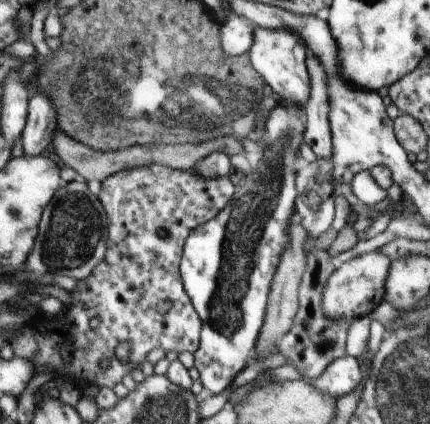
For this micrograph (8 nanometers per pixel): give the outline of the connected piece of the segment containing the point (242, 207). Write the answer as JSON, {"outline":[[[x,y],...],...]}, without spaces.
{"outline":[[[279,101],[265,121],[264,146],[256,167],[245,174],[242,184],[238,184],[232,202],[208,223],[194,227],[185,239],[180,260],[181,283],[201,319],[200,343],[193,352],[193,366],[199,374],[202,387],[214,395],[225,391],[234,376],[245,367],[246,358],[250,356],[252,348],[256,348],[257,336],[264,325],[269,290],[281,254],[289,245],[290,220],[299,198],[294,190],[294,162],[306,122],[303,106],[301,108],[290,101]]]}

